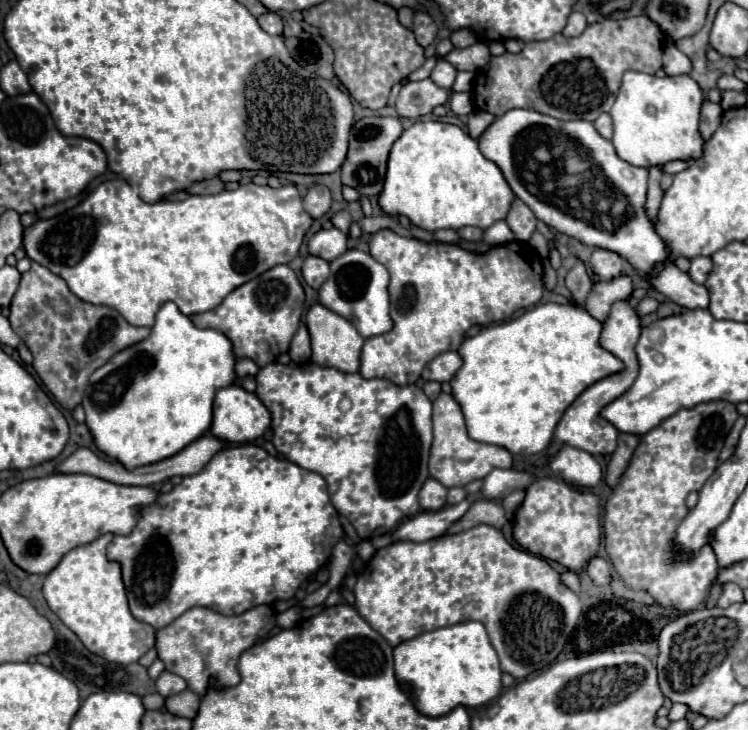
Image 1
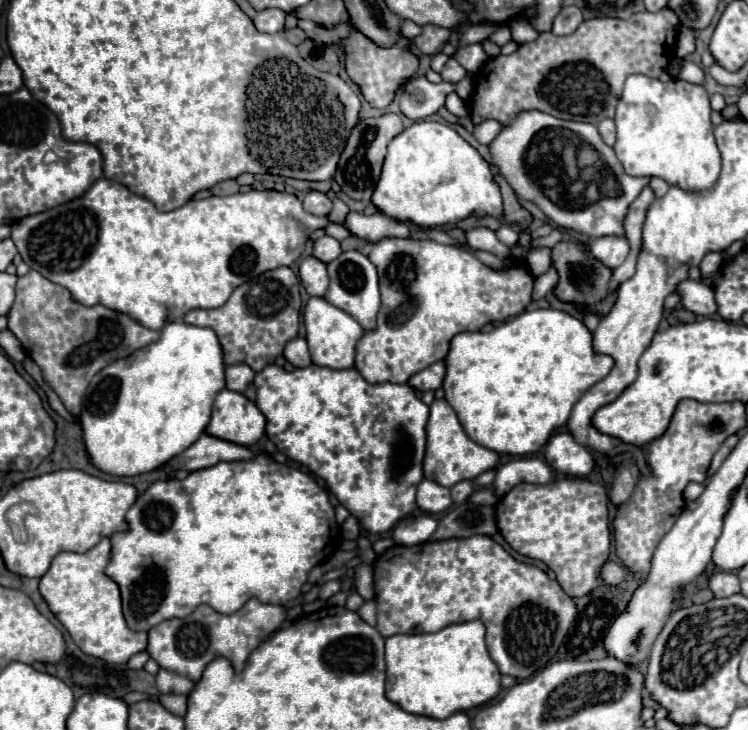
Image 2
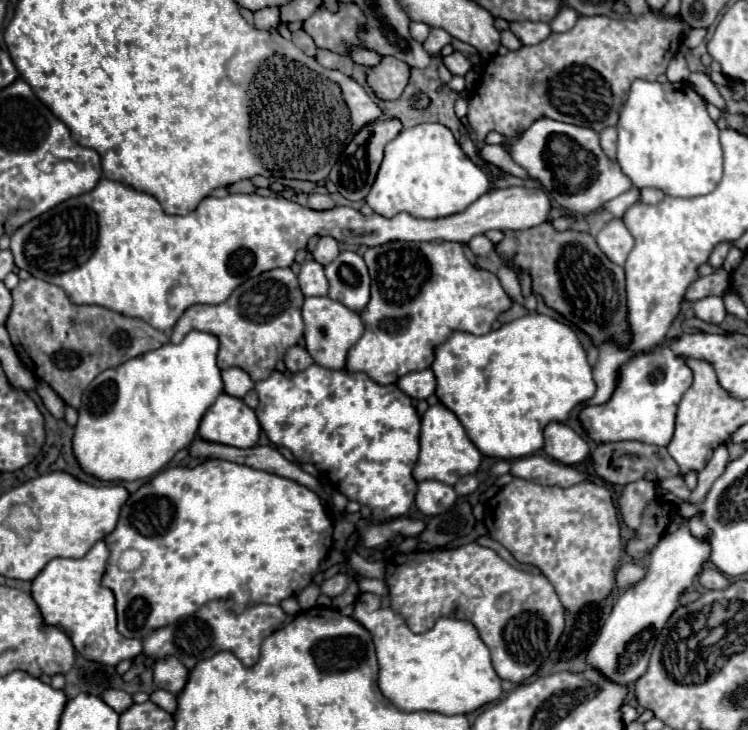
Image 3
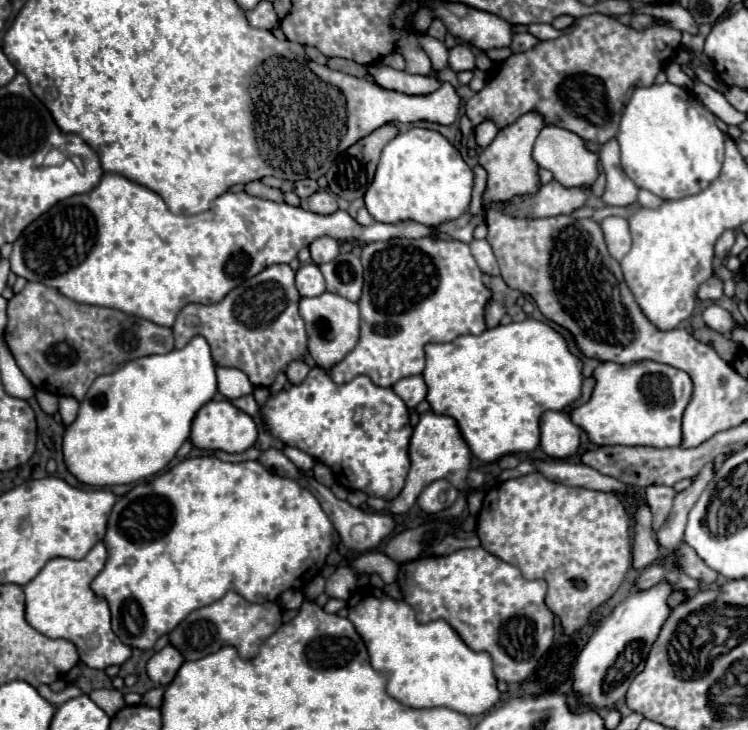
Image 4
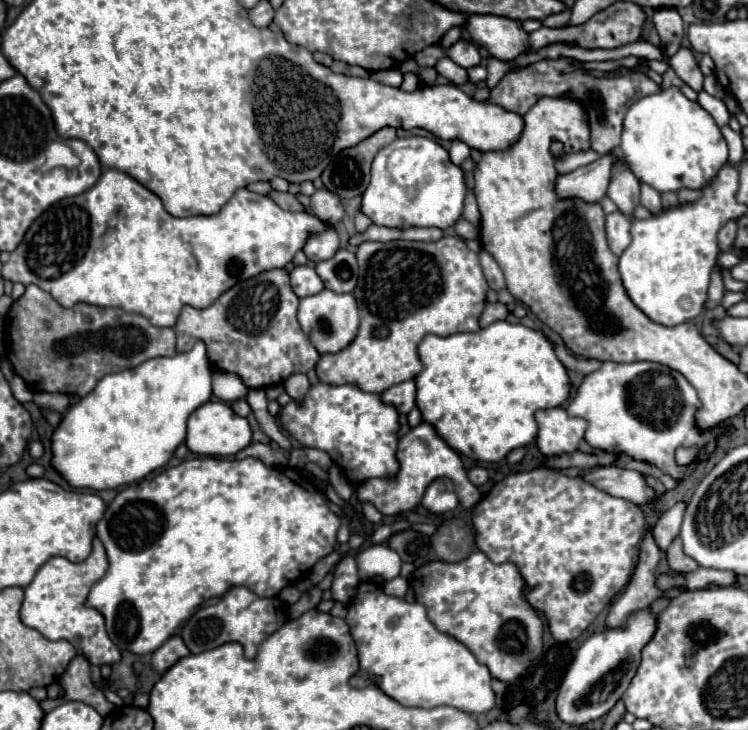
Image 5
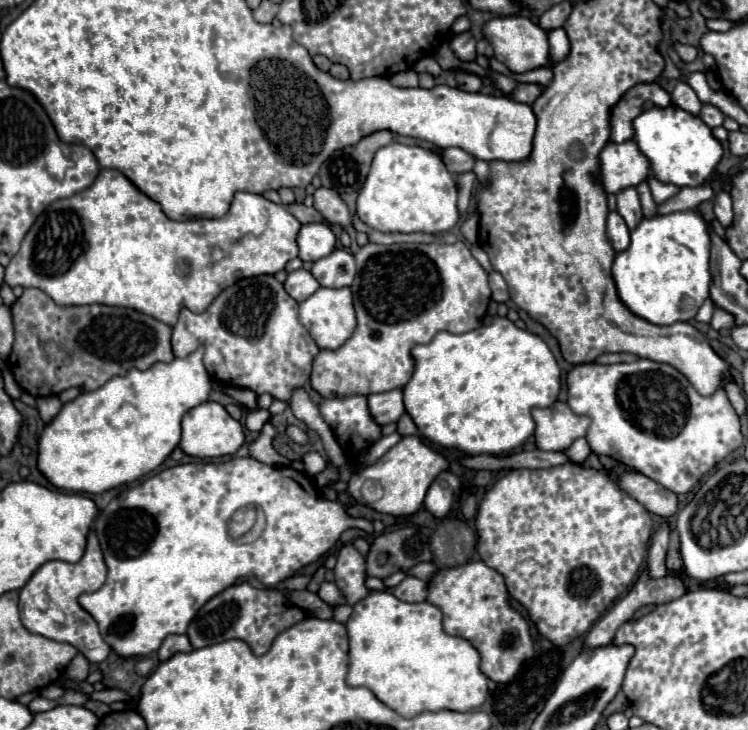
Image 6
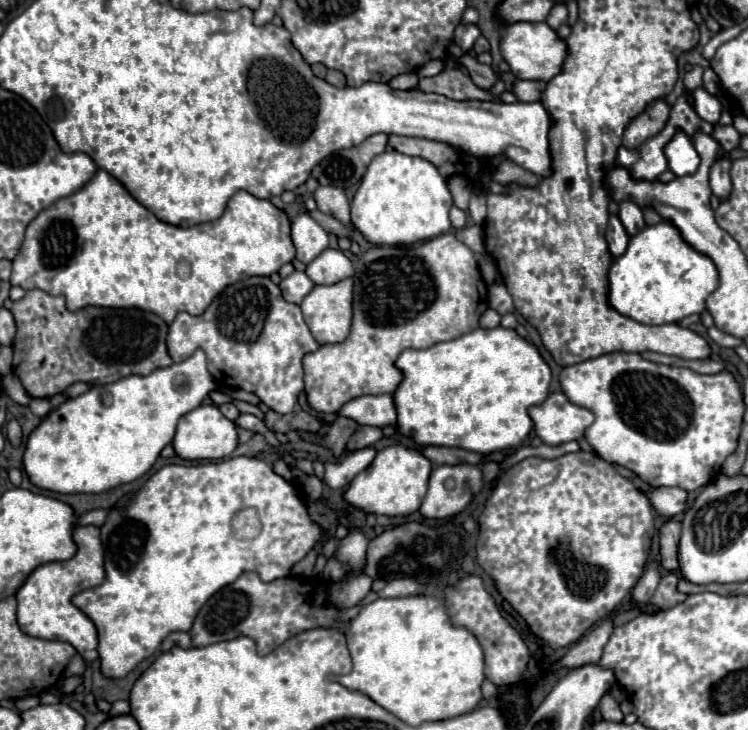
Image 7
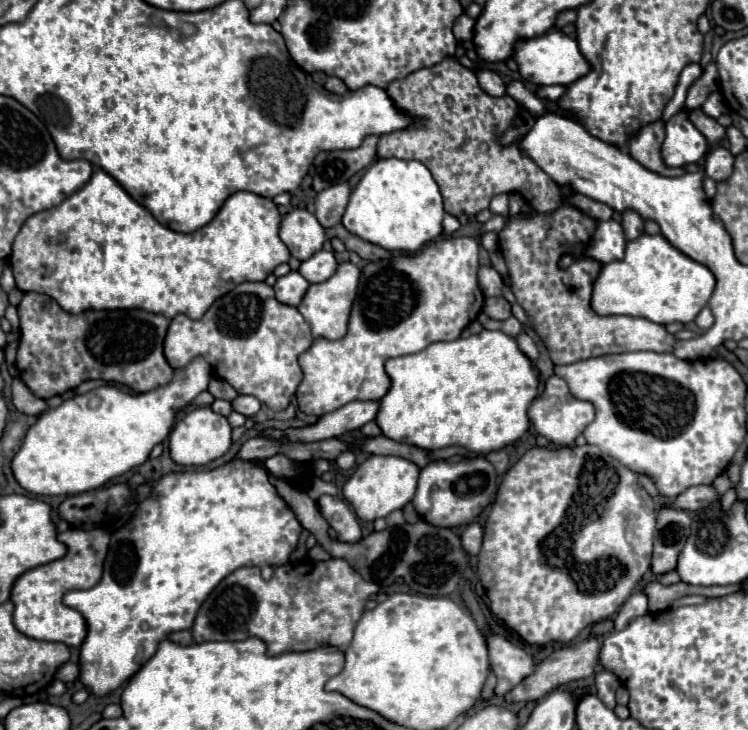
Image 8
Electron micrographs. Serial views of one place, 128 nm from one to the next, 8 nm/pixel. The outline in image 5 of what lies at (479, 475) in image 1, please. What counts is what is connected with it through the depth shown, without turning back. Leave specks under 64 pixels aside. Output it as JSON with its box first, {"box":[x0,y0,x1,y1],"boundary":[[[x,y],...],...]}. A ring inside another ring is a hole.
{"box":[356,422,482,516],"boundary":[[[420,422],[416,428],[412,428],[406,436],[400,438],[398,462],[400,462],[400,474],[396,478],[392,478],[392,480],[372,478],[372,480],[366,480],[364,484],[360,484],[358,492],[356,492],[358,500],[372,502],[382,514],[394,516],[394,514],[400,514],[400,512],[406,512],[406,510],[412,510],[414,506],[418,506],[426,486],[436,478],[450,478],[454,482],[460,504],[468,510],[474,508],[476,502],[482,499],[482,494],[478,492],[478,488],[466,478],[466,470],[462,466],[458,452],[452,450],[444,442],[444,438],[438,436],[436,428],[428,422]]]}

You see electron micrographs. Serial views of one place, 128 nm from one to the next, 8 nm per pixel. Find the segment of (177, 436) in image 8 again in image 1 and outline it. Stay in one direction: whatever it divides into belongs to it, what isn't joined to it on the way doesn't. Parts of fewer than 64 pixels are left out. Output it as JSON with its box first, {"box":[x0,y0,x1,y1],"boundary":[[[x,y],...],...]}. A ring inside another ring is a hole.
{"box":[210,384,270,444],"boundary":[[[232,384],[232,386],[216,392],[214,420],[212,420],[212,428],[210,428],[216,438],[228,440],[234,444],[244,444],[244,442],[252,442],[258,436],[262,436],[268,426],[270,426],[270,412],[256,394],[246,392],[240,384]]]}

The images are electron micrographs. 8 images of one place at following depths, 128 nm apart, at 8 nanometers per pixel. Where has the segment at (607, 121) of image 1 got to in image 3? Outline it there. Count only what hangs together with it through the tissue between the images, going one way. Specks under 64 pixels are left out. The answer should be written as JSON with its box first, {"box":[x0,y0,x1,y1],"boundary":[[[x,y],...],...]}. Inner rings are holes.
{"box":[600,126,616,158],"boundary":[[[606,126],[600,132],[600,144],[604,152],[608,154],[608,158],[616,158],[616,128],[614,126]]]}

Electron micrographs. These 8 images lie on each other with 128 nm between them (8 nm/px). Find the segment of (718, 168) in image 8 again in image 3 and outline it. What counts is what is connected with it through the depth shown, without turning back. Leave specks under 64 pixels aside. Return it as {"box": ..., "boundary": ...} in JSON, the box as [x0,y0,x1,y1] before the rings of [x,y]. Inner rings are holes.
{"box":[708,242,730,268],"boundary":[[[728,242],[718,244],[718,246],[712,250],[712,254],[710,254],[710,258],[708,258],[708,264],[714,266],[714,268],[720,268],[722,262],[724,262],[724,258],[726,258],[726,254],[728,254],[728,250],[730,250],[730,244],[728,244]]]}

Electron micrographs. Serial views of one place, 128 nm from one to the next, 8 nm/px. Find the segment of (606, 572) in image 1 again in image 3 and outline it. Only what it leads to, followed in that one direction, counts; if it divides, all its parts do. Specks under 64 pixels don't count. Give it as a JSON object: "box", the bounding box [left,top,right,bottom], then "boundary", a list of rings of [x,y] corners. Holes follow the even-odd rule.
{"box":[616,562,644,588],"boundary":[[[628,562],[628,564],[622,564],[622,566],[618,566],[618,570],[616,570],[616,584],[620,586],[620,588],[628,588],[630,584],[636,584],[636,582],[640,582],[642,578],[644,578],[644,568],[640,568],[638,564],[634,564],[634,562]]]}

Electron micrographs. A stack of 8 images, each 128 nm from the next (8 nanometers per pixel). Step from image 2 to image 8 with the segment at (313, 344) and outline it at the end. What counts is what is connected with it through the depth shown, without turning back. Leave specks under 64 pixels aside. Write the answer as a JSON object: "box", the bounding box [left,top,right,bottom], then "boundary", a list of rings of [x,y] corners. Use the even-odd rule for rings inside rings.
{"box":[298,262,360,340],"boundary":[[[342,262],[332,278],[328,278],[326,282],[320,282],[320,284],[310,284],[306,296],[298,304],[298,312],[304,316],[304,320],[314,330],[312,338],[338,340],[338,338],[342,338],[346,334],[350,308],[352,308],[356,288],[358,288],[358,278],[360,278],[358,266],[354,266],[352,262]]]}

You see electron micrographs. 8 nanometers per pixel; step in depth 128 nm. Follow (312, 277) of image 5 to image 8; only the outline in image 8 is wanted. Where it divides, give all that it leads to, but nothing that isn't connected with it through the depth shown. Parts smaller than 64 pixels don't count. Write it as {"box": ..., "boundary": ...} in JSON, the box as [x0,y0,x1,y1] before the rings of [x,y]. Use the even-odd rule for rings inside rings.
{"box":[274,272,310,306],"boundary":[[[290,272],[290,274],[286,274],[286,276],[282,276],[282,278],[276,280],[274,292],[276,292],[276,298],[282,304],[298,306],[300,300],[304,298],[308,286],[310,286],[308,280],[300,272]]]}

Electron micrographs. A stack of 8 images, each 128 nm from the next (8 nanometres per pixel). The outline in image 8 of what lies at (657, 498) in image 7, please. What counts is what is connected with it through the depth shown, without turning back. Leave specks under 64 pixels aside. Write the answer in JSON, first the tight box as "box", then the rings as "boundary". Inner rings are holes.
{"box":[672,486,720,510],"boundary":[[[692,486],[692,488],[686,488],[684,492],[680,492],[674,500],[672,500],[672,506],[678,508],[678,510],[700,510],[704,506],[708,506],[710,502],[718,500],[720,496],[716,494],[716,490],[712,486]]]}

